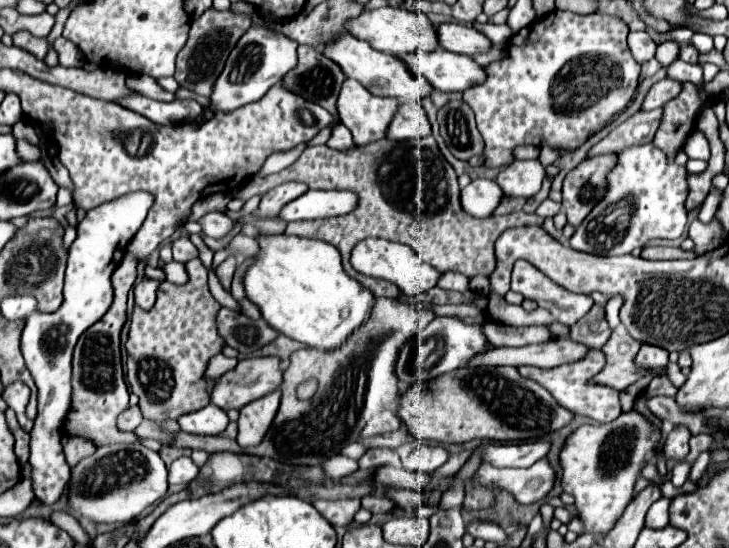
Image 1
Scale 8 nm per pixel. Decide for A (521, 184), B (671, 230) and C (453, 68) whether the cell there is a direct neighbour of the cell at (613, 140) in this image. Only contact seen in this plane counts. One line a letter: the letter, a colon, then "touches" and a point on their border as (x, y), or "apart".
A: apart
B: touches (633, 145)
C: apart

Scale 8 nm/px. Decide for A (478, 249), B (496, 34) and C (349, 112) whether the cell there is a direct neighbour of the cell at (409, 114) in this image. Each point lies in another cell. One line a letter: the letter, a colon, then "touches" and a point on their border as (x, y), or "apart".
A: touches (406, 139)
B: apart
C: touches (391, 119)

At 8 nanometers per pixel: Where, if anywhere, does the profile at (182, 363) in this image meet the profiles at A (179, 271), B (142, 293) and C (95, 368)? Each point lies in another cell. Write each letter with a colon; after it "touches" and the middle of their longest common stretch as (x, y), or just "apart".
A: touches (183, 283)
B: touches (152, 306)
C: touches (127, 384)

